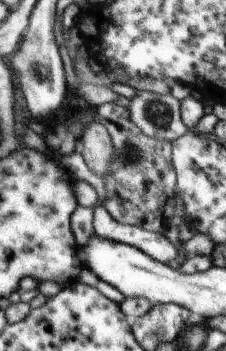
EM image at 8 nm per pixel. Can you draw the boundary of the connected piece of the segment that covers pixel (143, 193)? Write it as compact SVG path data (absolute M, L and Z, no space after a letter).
M104 103L97 105L96 118L109 133L115 154L109 162L107 174L102 176L105 198L101 203L109 216L119 224L137 226L146 231L164 233L167 222L161 216L165 202L173 204L173 186L175 186L175 169L169 162L169 148L172 143L155 140L145 136L131 120L127 109L119 104Z

